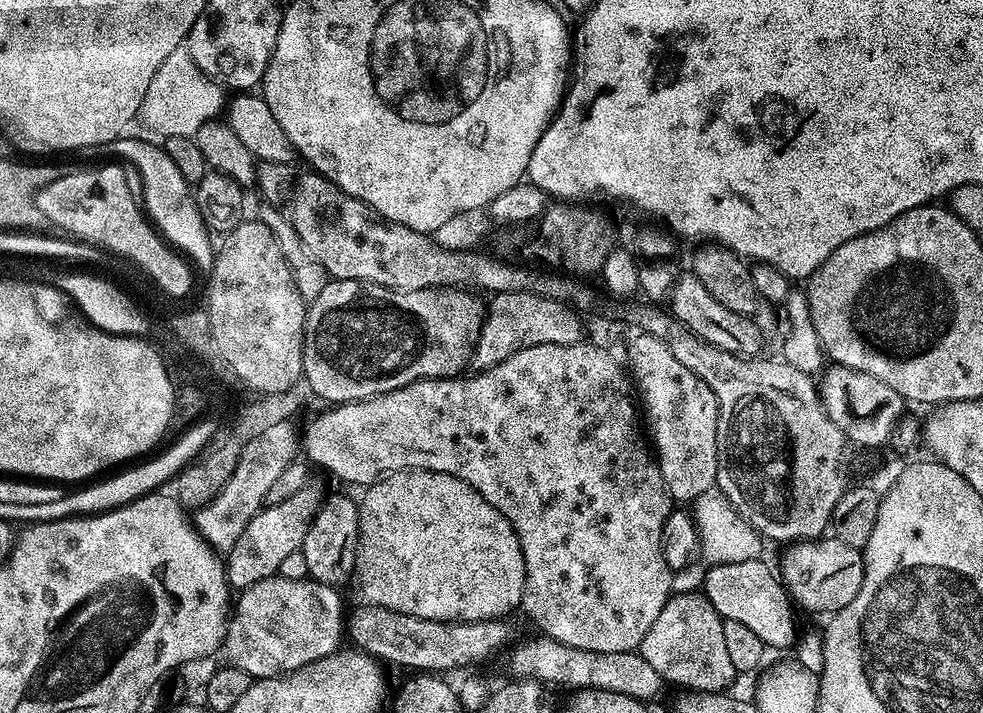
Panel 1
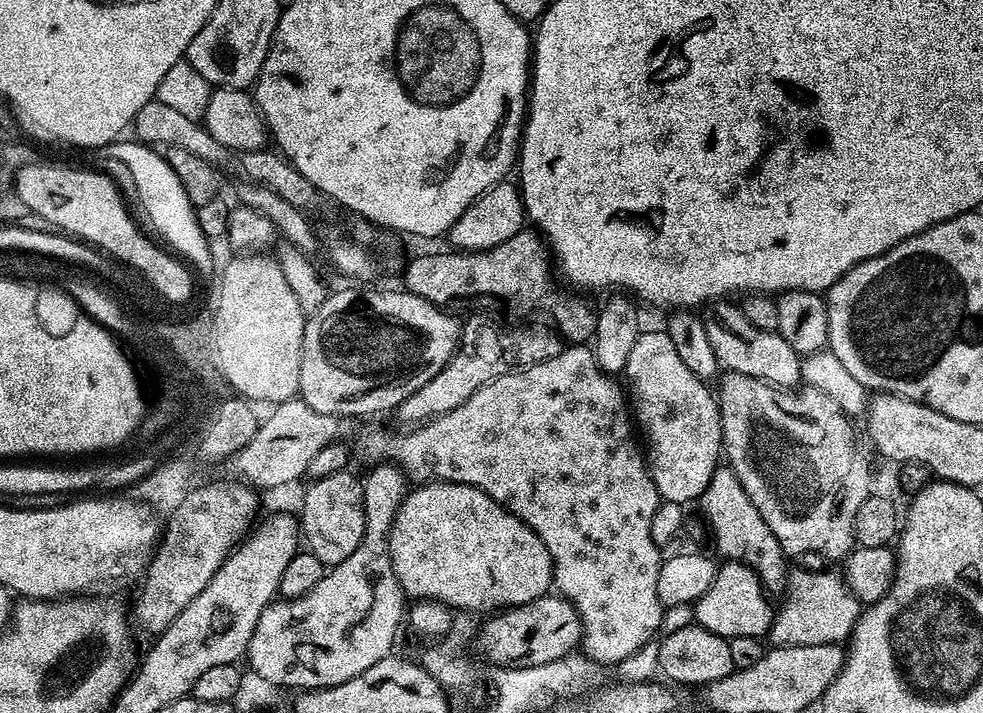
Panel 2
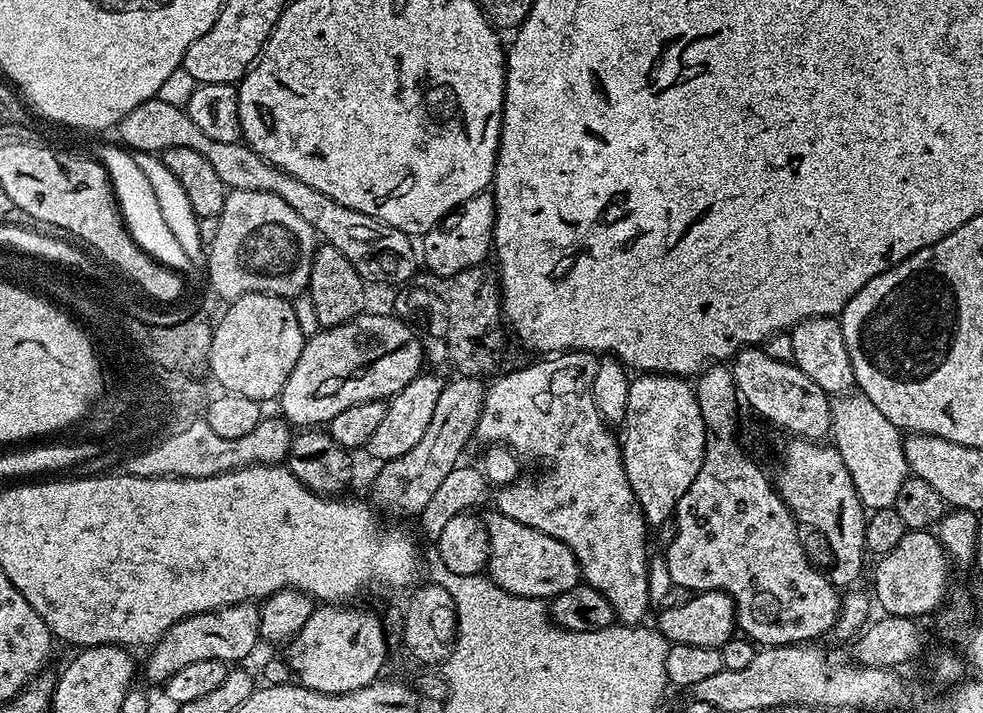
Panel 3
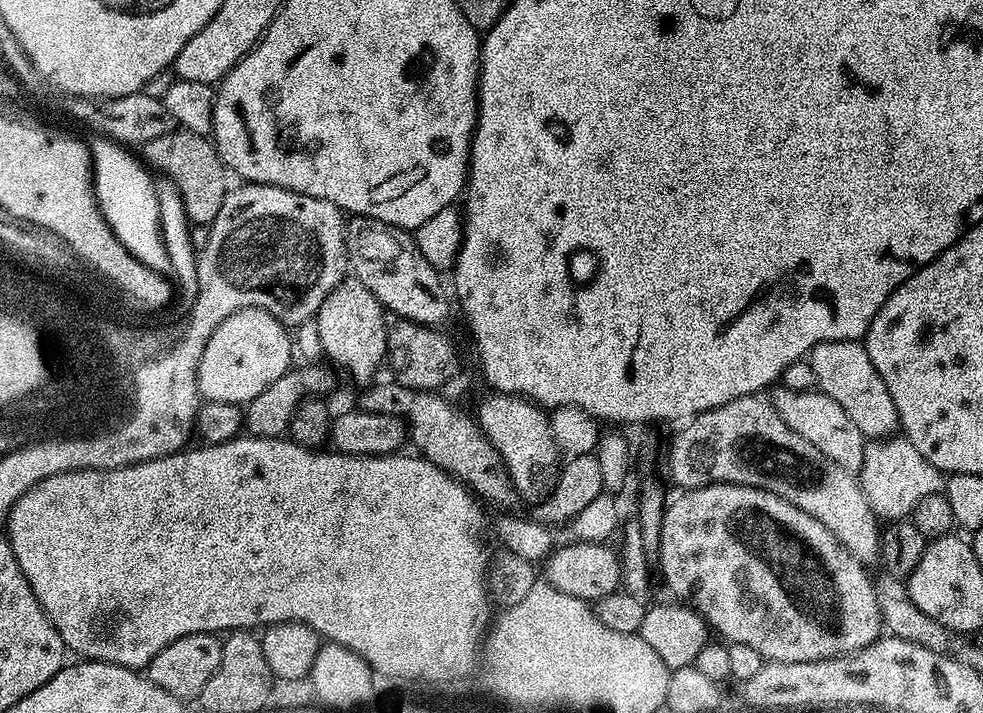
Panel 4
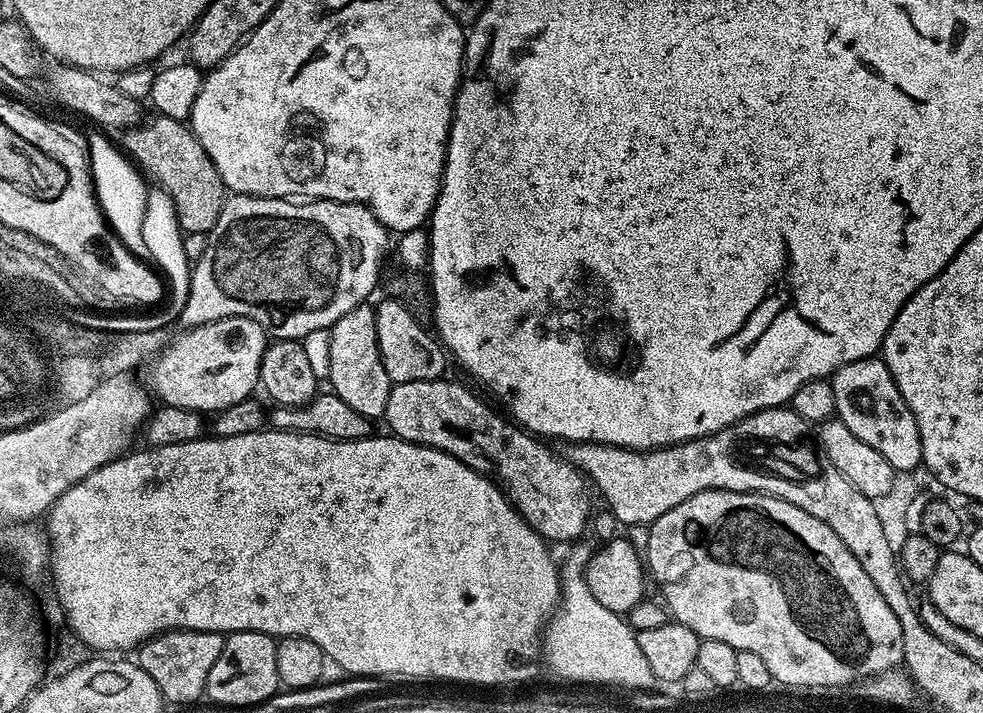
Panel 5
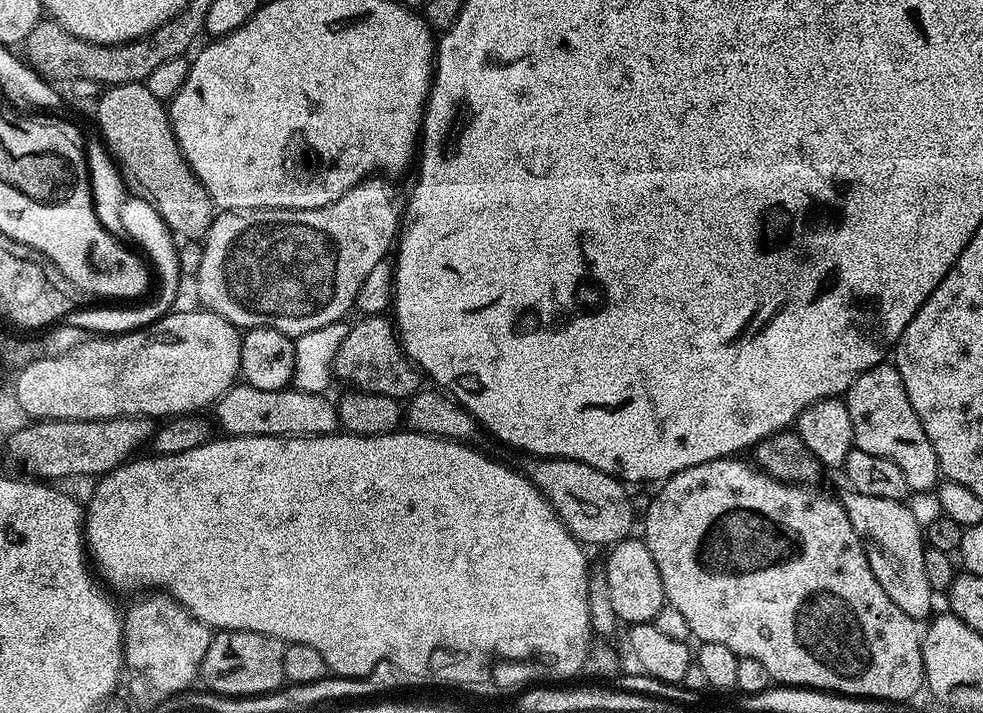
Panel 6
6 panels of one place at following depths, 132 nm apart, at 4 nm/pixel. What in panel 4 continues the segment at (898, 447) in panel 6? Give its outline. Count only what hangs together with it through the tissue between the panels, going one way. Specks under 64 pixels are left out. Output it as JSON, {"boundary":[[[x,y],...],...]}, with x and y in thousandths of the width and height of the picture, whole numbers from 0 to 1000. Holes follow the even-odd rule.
{"boundary":[[[876,478],[836,480],[826,488],[824,504],[830,544],[848,558],[848,564],[861,575],[865,592],[873,597],[880,614],[903,614],[915,602],[916,588],[914,575],[909,575],[909,558],[905,558],[905,547],[901,547],[897,525],[889,519],[889,508],[885,508],[885,496]]]}

